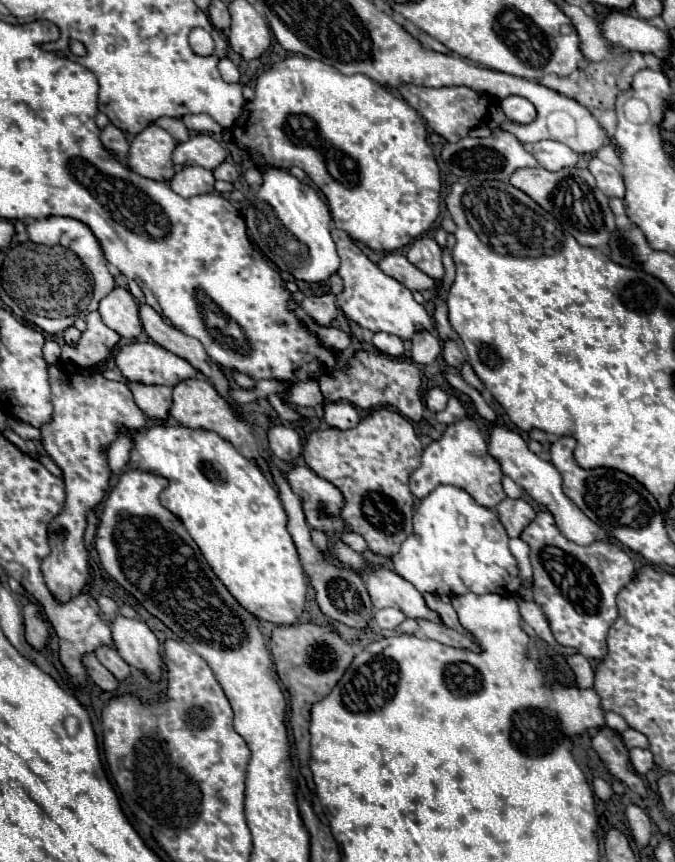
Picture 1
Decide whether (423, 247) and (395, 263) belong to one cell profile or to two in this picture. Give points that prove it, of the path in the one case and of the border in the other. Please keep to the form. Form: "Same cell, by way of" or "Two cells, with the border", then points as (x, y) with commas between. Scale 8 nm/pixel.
Two cells, with the border (405, 252), (406, 258), (416, 268), (419, 268), (424, 274), (428, 274), (430, 278), (434, 278), (439, 283)

